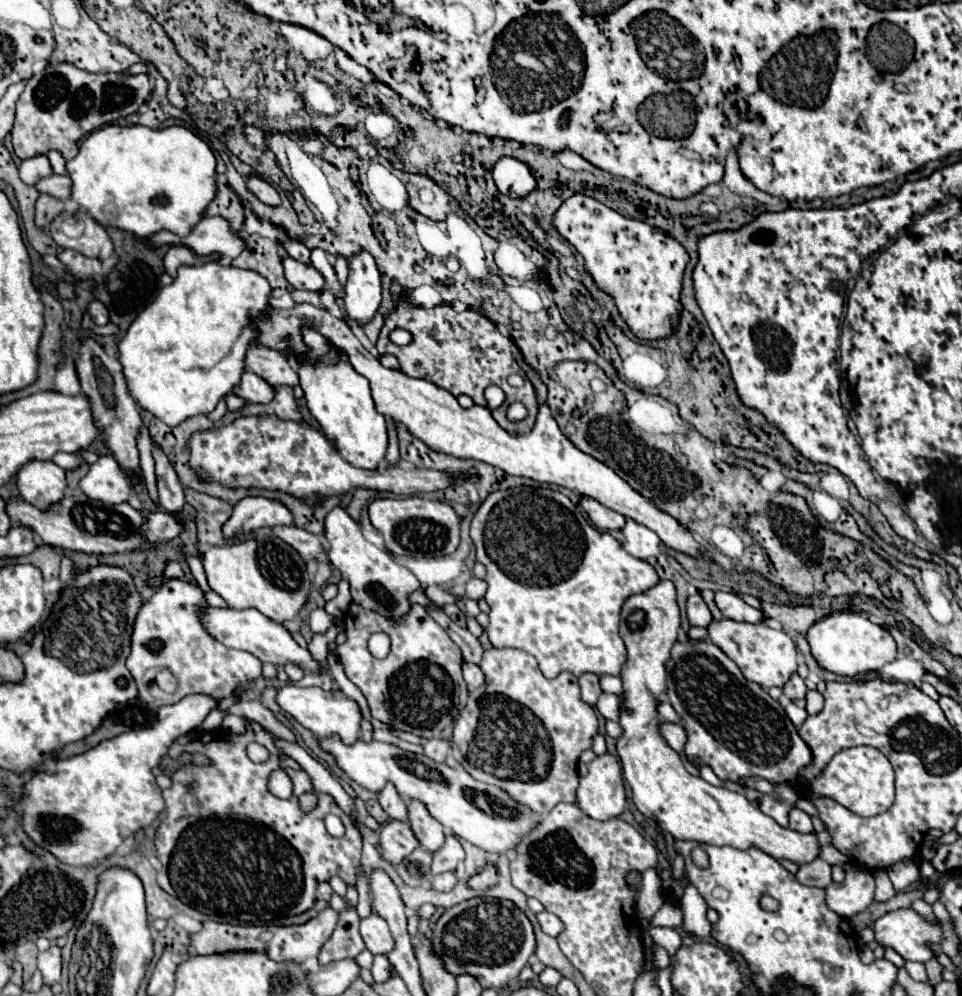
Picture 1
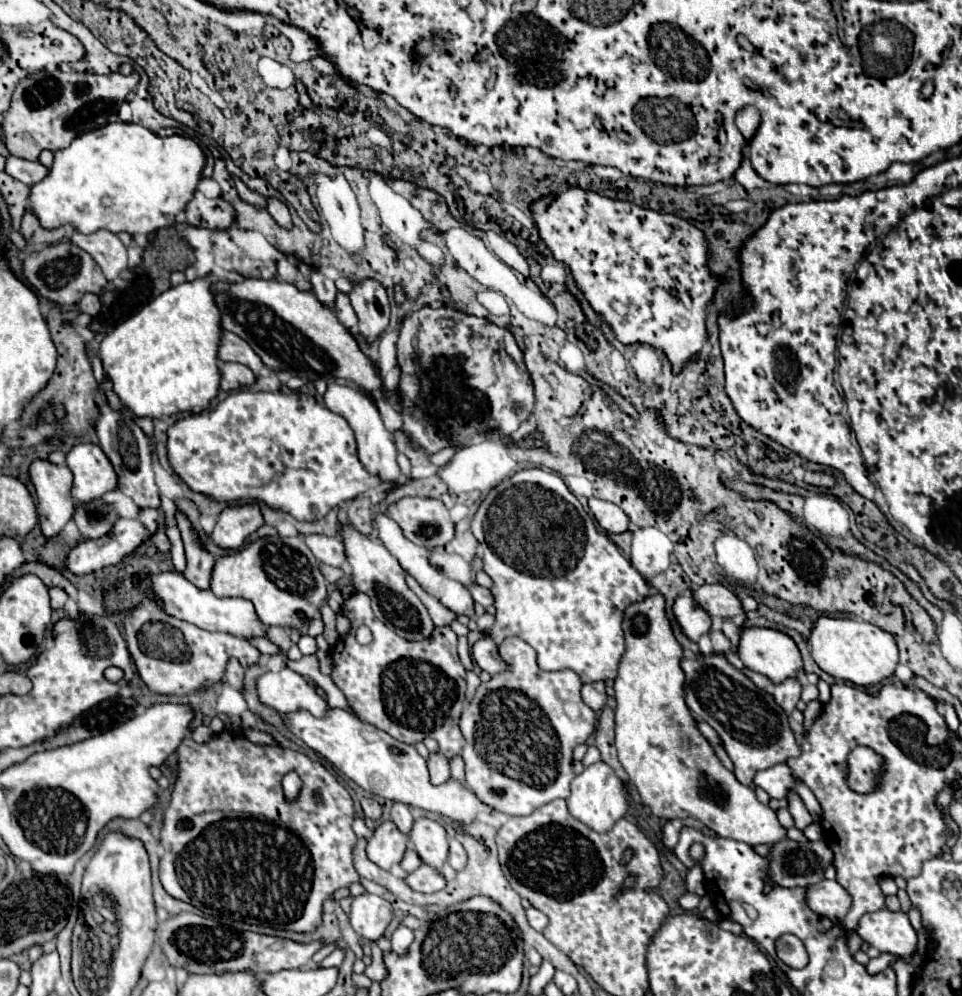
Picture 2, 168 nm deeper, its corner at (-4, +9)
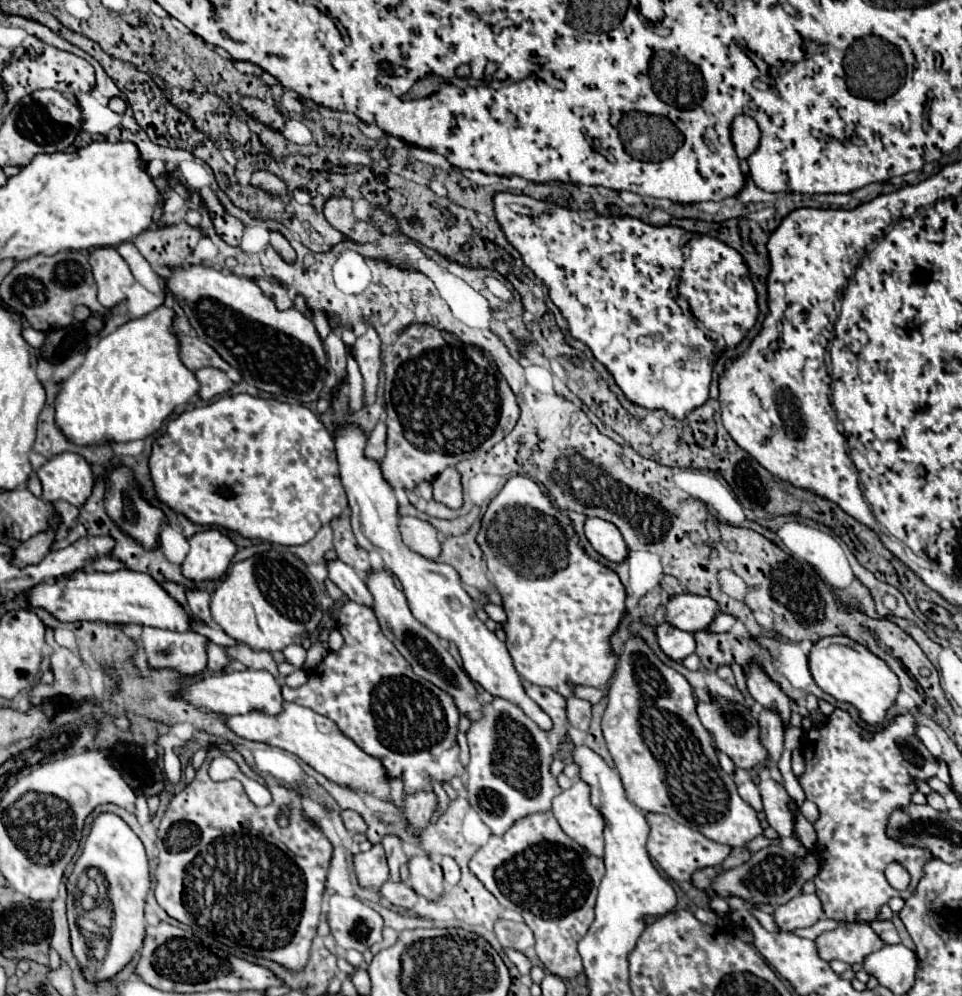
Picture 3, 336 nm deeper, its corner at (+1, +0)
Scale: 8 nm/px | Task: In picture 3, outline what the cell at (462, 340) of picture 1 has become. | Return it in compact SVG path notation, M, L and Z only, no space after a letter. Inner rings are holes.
M409 325L401 331L383 359L385 369L385 411L387 411L387 455L381 461L383 479L393 489L415 489L421 481L433 479L443 469L457 465L471 453L489 451L517 423L519 405L505 377L481 353L479 347L463 345L453 335L431 325Z

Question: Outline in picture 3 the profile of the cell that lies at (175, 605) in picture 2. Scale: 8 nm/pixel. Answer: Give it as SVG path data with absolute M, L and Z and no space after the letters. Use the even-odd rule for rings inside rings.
M119 569L115 573L77 571L55 579L55 583L37 583L27 591L27 603L49 611L61 623L95 621L95 623L135 623L171 631L189 631L187 611L171 599L161 585L147 573Z

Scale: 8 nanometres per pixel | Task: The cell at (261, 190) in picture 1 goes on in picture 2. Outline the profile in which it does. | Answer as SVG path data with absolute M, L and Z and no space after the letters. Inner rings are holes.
M268 198L268 206L266 210L270 212L270 216L284 228L290 228L290 212L288 212L288 206L280 200L280 198Z

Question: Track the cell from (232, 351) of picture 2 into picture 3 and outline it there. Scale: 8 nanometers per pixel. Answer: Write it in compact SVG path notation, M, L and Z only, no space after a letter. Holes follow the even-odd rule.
M177 335L177 341L179 341L179 359L187 369L191 371L201 367L229 369L229 365L217 355L217 351L207 343L203 343L197 335Z

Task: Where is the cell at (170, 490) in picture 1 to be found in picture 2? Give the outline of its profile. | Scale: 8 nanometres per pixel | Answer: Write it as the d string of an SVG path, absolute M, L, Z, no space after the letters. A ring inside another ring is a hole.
M176 510L176 524L178 524L178 530L182 534L184 548L186 548L184 576L196 588L206 590L206 588L210 588L210 574L212 574L212 566L214 566L214 556L202 546L200 534L196 532L196 528L188 520L188 516L180 510Z

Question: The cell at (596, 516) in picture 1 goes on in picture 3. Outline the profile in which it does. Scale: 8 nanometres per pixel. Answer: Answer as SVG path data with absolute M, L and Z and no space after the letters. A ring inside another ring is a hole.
M589 517L587 519L585 537L589 539L591 547L599 555L609 559L611 563L621 563L627 557L627 553L629 553L619 529L613 523L603 521L599 517Z

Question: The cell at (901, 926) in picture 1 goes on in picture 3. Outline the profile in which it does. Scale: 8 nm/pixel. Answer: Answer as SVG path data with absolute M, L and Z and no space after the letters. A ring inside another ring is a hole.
M841 925L833 931L821 933L815 943L823 961L837 959L849 965L861 963L865 955L885 945L869 925Z

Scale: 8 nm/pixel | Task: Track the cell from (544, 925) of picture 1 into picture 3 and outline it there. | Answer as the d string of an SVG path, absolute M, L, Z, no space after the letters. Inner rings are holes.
M499 919L493 925L493 933L503 947L511 947L511 949L517 949L517 951L523 951L523 953L535 945L533 931L525 923Z

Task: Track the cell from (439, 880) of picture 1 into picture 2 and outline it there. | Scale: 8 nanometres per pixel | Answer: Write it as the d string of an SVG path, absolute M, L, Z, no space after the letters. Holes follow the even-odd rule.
M424 864L416 872L408 874L406 882L408 882L408 886L412 890L424 892L424 894L438 892L438 890L442 890L446 886L446 878L442 876L442 872L440 870L432 870L432 866L424 866Z

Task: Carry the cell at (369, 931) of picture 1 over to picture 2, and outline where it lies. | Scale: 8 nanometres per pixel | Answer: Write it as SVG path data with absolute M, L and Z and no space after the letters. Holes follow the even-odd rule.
M364 894L364 896L354 898L352 908L350 908L352 928L356 930L358 936L364 936L368 940L382 938L392 916L394 912L392 912L390 902L374 894Z

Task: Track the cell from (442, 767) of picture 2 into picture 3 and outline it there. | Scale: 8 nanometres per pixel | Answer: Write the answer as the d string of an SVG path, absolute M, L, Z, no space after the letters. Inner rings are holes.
M421 791L421 793L405 797L401 813L403 813L403 819L407 821L407 825L413 827L413 833L411 833L413 837L419 837L419 833L427 827L435 805L437 805L435 793L423 793Z

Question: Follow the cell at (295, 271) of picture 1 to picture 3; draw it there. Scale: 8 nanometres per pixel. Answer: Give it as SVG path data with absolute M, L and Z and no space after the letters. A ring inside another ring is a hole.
M255 279L255 283L261 287L261 291L275 303L275 307L279 307L279 311L285 311L289 307L293 307L293 301L287 295L287 289L273 281L273 279Z

